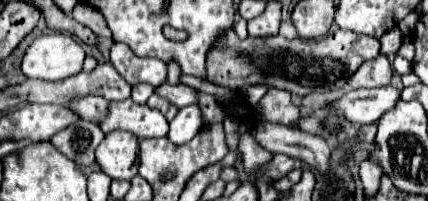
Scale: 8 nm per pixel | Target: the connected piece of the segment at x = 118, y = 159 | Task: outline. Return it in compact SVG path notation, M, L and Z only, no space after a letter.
M124 130L110 132L96 150L96 162L114 180L130 180L138 174L138 138Z

